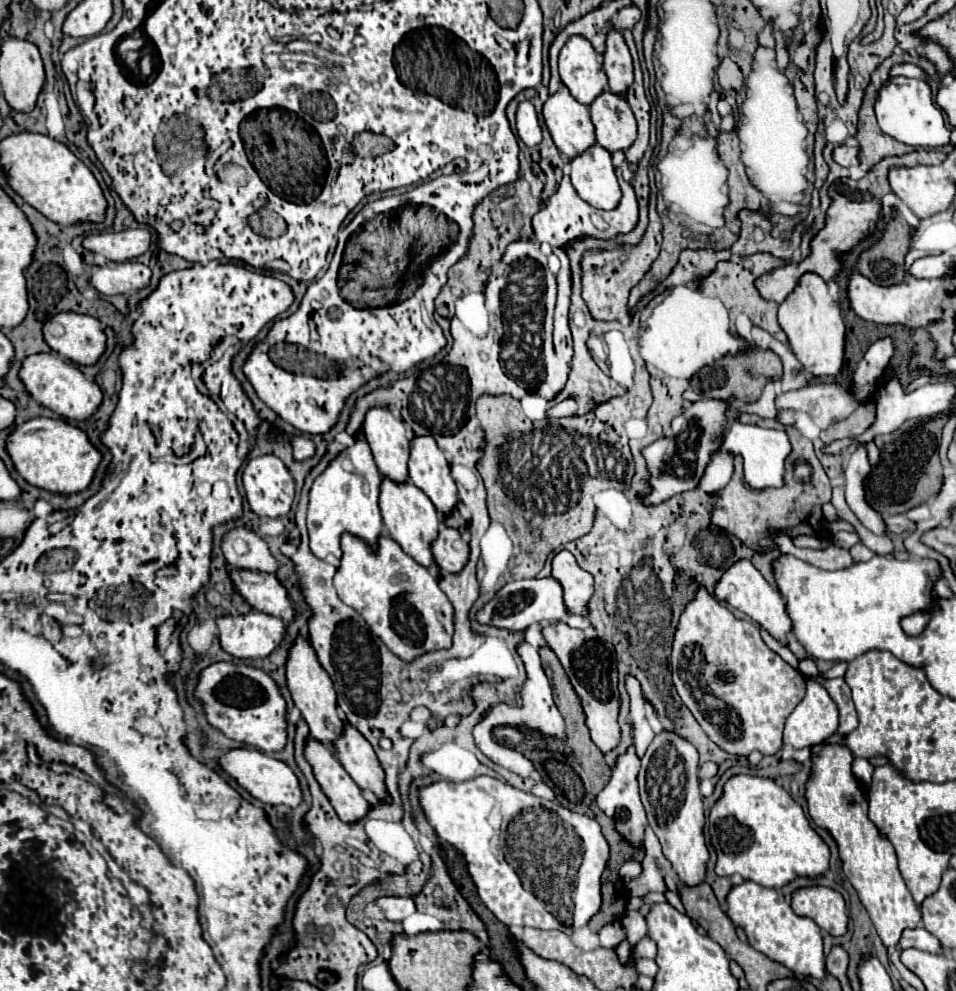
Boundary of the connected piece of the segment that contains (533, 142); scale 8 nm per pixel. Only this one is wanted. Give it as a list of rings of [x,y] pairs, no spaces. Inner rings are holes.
[[[529,100],[519,102],[517,114],[515,114],[515,124],[517,124],[517,134],[527,146],[537,146],[541,142],[541,126],[537,112]]]

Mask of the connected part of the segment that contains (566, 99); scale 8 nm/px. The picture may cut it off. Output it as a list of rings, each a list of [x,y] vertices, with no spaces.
[[[561,86],[547,98],[543,104],[543,118],[565,160],[571,160],[595,144],[595,128],[589,108],[575,100],[567,86]]]

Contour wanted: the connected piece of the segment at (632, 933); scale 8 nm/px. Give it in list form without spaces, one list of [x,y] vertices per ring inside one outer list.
[[[637,910],[625,912],[625,916],[621,918],[621,924],[623,924],[625,930],[627,930],[627,940],[631,942],[631,946],[633,946],[635,942],[639,942],[639,940],[647,934],[645,918],[643,918],[641,912],[637,912]]]

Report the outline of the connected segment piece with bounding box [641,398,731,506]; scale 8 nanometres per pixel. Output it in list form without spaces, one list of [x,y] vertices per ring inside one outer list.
[[[703,398],[693,404],[693,410],[687,410],[687,426],[683,432],[675,436],[665,436],[649,444],[641,450],[647,470],[649,470],[649,494],[641,498],[645,506],[657,506],[681,492],[693,490],[699,480],[703,478],[703,472],[711,460],[711,454],[719,448],[721,440],[725,438],[729,424],[727,424],[727,408],[731,406],[731,400],[717,400],[717,398]]]

